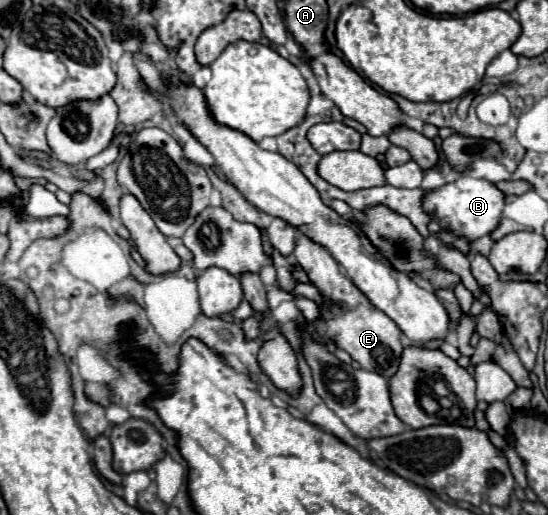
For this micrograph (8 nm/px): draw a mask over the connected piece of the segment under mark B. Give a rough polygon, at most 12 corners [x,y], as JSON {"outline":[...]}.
{"outline":[[469,168],[425,190],[423,212],[467,242],[499,226],[505,194]]}

